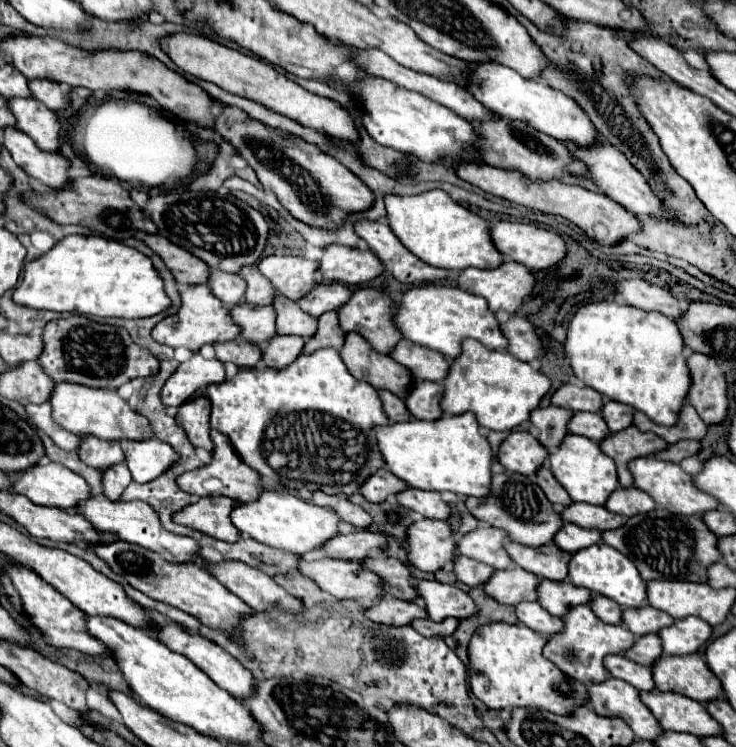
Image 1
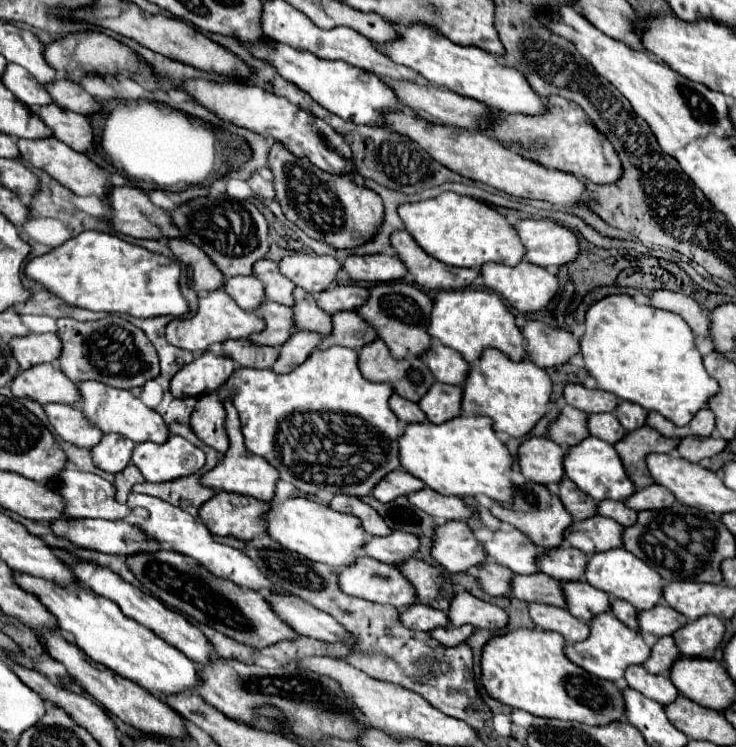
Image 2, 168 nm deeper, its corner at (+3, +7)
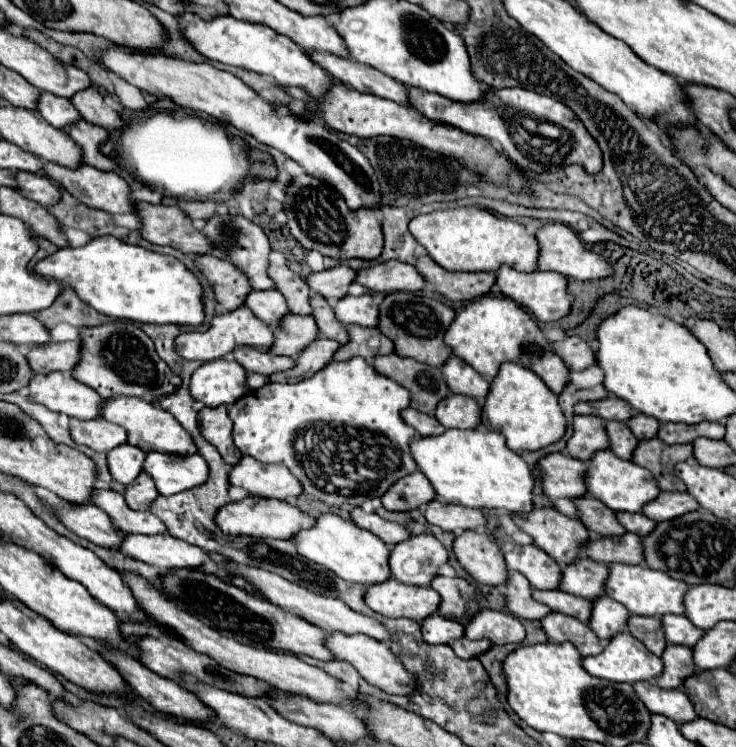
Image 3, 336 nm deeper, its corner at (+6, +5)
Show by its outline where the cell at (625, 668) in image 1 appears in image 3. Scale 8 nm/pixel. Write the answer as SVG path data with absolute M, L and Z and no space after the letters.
M640 682L640 684L634 684L634 688L636 688L636 694L640 696L640 700L646 704L646 708L650 712L662 714L676 724L696 720L694 706L682 690L668 692L668 690L654 686L652 682Z

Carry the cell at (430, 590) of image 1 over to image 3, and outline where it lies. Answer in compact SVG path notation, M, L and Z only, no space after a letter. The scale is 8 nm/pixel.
M486 610L466 626L466 638L480 640L488 638L494 644L522 644L526 638L522 622L510 612Z

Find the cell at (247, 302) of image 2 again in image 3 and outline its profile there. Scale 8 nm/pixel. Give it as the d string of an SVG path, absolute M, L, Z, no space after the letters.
M252 290L248 294L248 300L246 300L246 306L266 324L274 326L276 322L282 322L284 316L290 314L290 308L286 304L286 298L276 292L276 290Z

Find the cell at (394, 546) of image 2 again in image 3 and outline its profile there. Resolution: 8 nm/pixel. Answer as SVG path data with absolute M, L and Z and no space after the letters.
M420 534L420 536L412 536L412 538L400 542L400 546L396 544L392 548L390 570L392 570L392 576L406 586L430 586L430 582L438 576L438 568L442 564L446 564L448 560L450 560L450 554L442 546L440 540L436 540L432 534Z

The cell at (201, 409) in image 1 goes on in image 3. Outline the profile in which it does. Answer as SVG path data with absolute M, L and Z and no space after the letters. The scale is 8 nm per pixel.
M226 406L202 408L198 412L198 424L200 424L202 436L210 444L214 444L218 448L218 452L224 458L224 462L230 464L230 466L236 466L236 462L240 462L242 454L232 444L232 420L228 416Z

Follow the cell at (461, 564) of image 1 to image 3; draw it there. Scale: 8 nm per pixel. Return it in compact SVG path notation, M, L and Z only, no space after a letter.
M510 572L510 578L506 582L508 588L508 610L526 620L542 620L552 610L532 598L532 584L518 572Z

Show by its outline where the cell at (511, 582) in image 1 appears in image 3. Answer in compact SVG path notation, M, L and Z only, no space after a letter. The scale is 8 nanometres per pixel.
M534 590L534 600L550 606L554 612L560 612L560 614L566 614L566 616L572 616L572 618L578 618L584 624L590 622L590 614L592 614L592 602L590 600L572 596L572 594L562 592L562 590L556 590L556 592Z

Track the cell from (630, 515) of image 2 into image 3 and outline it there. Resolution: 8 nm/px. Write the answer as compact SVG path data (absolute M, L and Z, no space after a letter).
M618 512L618 518L620 518L620 524L624 524L624 528L628 532L634 532L638 536L648 536L656 528L656 522L650 520L648 516L644 516L644 514Z

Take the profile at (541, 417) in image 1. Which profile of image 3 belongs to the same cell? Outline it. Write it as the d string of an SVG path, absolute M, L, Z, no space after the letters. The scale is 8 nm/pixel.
M576 416L574 434L568 440L568 454L578 460L590 460L598 450L608 450L610 446L606 434L606 422L596 416Z

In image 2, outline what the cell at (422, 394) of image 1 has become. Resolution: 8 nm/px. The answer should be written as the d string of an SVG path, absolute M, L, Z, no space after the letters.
M435 382L427 394L419 400L419 408L427 414L431 422L445 422L449 418L459 416L459 402L461 402L461 390L453 384Z

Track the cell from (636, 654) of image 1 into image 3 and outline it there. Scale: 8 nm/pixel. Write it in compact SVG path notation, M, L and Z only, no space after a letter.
M668 644L662 654L662 660L664 660L664 672L654 682L664 690L676 690L684 684L688 676L692 676L692 672L696 674L692 648Z

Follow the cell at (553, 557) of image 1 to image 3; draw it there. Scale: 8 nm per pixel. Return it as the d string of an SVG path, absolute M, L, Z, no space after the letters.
M578 558L574 564L564 568L562 586L560 590L566 590L568 594L596 600L604 596L604 584L608 580L608 566L594 562L590 558Z

